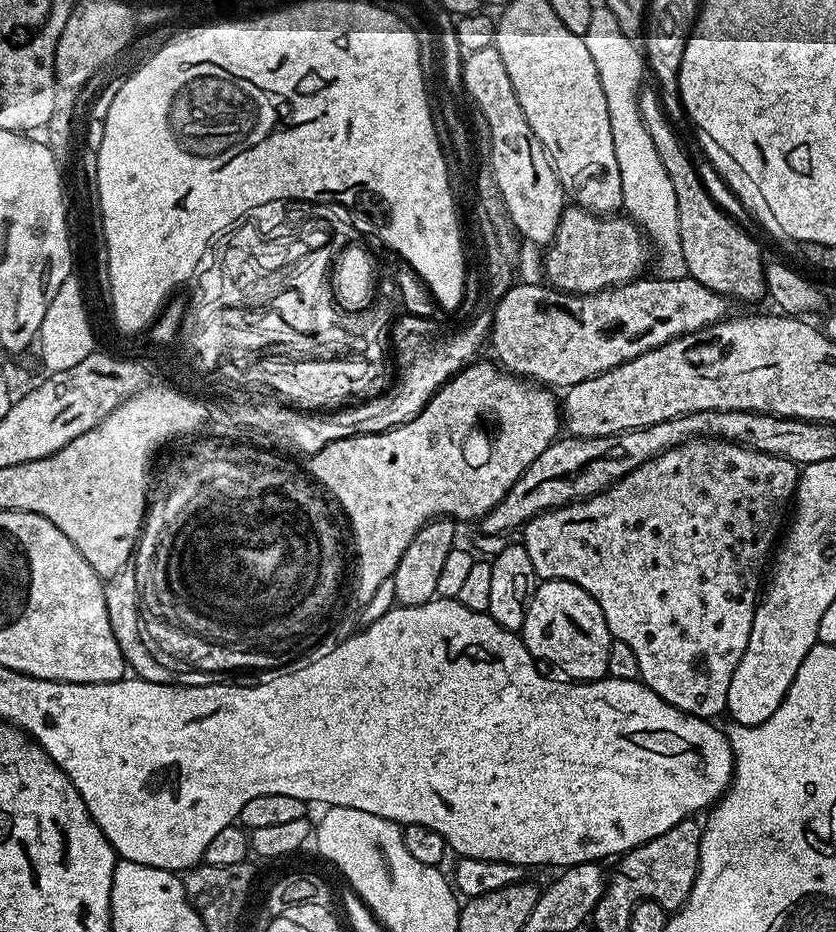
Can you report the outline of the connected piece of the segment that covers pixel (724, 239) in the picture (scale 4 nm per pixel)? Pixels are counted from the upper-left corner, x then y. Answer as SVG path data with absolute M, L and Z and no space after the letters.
M645 87L638 98L638 110L642 114L642 122L646 122L646 130L650 130L650 139L654 141L655 148L658 149L658 159L662 161L662 167L670 178L670 183L674 185L674 198L678 198L678 234L682 238L682 258L686 262L686 270L693 280L702 282L711 292L727 298L729 301L735 300L764 300L766 289L764 286L764 270L766 260L760 257L760 248L756 245L756 240L752 236L747 236L714 201L708 197L708 192L704 189L704 184L700 181L700 176L696 173L696 168L692 165L692 160L688 157L686 149L680 145L680 140L676 137L673 121L669 120L660 104L660 93L655 87Z

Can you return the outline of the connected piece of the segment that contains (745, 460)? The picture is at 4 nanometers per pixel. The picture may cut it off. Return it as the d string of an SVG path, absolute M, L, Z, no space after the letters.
M687 440L684 444L658 454L653 460L646 461L597 496L538 514L524 525L522 543L526 554L530 554L530 562L534 562L534 570L541 581L569 580L582 586L586 594L595 598L613 637L626 642L626 646L634 650L634 658L638 658L640 680L645 688L654 690L654 694L658 694L678 710L689 712L691 716L716 718L719 712L723 713L726 709L726 690L730 690L730 678L738 662L742 662L742 654L746 654L746 642L750 642L750 626L754 626L756 605L762 592L760 575L763 572L765 575L770 553L777 543L778 533L781 531L780 519L783 516L785 519L793 503L797 479L798 465L781 456L771 456L753 448L744 448L741 444L732 444L728 440Z

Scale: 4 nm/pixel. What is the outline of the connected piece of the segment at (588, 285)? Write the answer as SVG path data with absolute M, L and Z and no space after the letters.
M579 206L565 207L560 225L552 243L547 245L544 256L544 272L548 275L547 283L561 292L601 292L615 288L617 284L628 284L641 275L644 267L650 264L650 245L643 232L624 214L598 216Z

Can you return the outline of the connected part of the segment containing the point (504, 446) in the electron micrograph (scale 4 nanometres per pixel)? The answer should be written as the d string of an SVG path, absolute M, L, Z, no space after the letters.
M475 361L463 371L452 376L410 422L391 428L388 432L375 432L335 440L311 456L313 478L318 483L325 484L332 491L333 498L344 507L344 516L348 524L356 520L356 527L350 530L352 540L360 536L360 541L355 544L372 544L372 536L368 536L368 540L364 540L364 520L368 520L368 524L372 524L372 520L376 520L376 524L380 524L380 528L384 528L384 524L392 524L392 528L396 528L396 524L404 524L404 528L408 528L408 532L404 532L404 536L400 536L400 540L396 540L396 532L392 532L392 536L388 536L388 532L376 532L376 544L407 544L408 546L414 538L412 528L420 528L423 524L428 523L424 516L427 516L429 520L435 520L440 517L450 518L453 512L456 512L452 519L460 522L460 512L476 512L476 522L483 520L487 512L494 510L494 506L498 506L498 502L502 502L502 498L506 498L510 486L514 486L514 482L518 482L518 478L527 470L530 462L534 462L534 458L538 458L538 454L542 454L542 450L546 450L552 445L552 441L557 439L559 432L556 431L561 431L562 428L562 408L558 403L557 393L543 384L507 373L491 361L489 363L482 361Z

